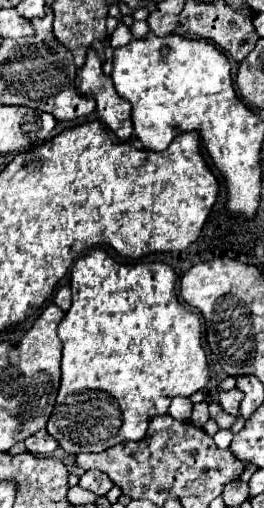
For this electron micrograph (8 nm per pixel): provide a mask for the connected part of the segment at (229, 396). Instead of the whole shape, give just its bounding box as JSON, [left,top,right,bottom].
[219,388,243,416]

